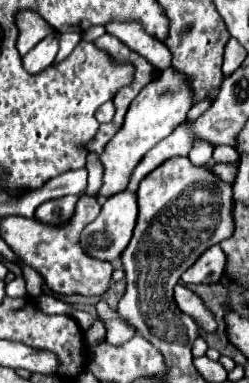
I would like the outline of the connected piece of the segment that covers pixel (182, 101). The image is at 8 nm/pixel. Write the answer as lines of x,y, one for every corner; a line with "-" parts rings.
173,66
163,70
157,80
147,84
131,102
129,112
125,116
123,130
119,130
109,140
105,152
101,154
105,174
103,174
103,186
99,190
99,196
113,196
125,190
131,170
155,144
167,138
187,118
187,112
191,110
193,102
195,102
195,92
191,90
191,78
187,78
187,74
175,70

